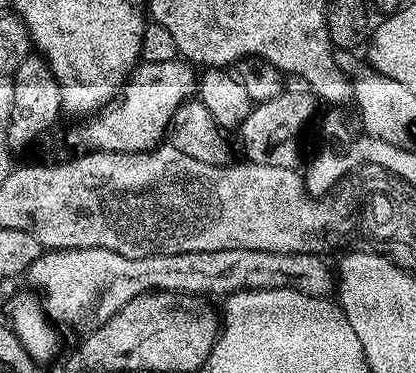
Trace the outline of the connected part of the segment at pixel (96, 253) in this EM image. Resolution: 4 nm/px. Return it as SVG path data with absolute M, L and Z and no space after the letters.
M79 248L65 250L50 250L44 252L39 259L35 261L29 268L27 280L37 287L41 293L39 295L42 309L49 319L58 327L63 329L71 329L79 333L81 337L89 336L94 333L104 323L110 321L112 315L115 315L124 304L131 302L139 295L151 293L154 291L166 291L179 294L180 293L221 293L220 295L228 295L231 293L241 293L245 289L298 289L301 293L306 293L312 297L328 298L335 289L335 273L327 262L317 253L271 253L269 251L247 251L246 249L232 249L231 251L207 251L203 253L184 253L183 255L147 255L143 259L131 259L129 256L120 255L119 252L108 251L106 248Z

